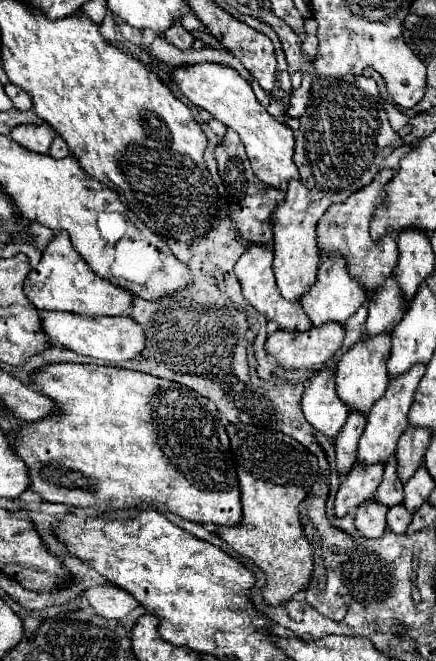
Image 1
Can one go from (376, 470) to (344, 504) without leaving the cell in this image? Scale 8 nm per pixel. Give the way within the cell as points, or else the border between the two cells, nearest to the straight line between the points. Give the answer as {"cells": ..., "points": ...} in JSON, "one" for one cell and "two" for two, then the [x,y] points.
{"cells":"one","points":[[367,480],[363,492]]}

